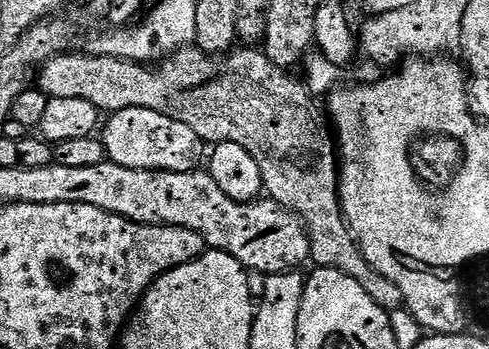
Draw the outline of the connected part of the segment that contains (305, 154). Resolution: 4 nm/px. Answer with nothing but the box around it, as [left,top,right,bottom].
[35,47,405,311]

